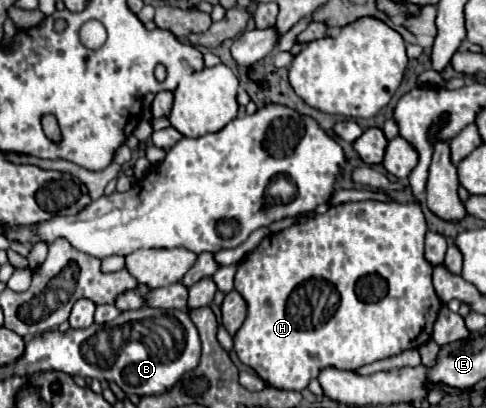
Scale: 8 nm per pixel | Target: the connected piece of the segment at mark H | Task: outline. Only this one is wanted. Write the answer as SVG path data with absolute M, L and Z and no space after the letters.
M364 200L364 202L348 202L348 204L338 204L338 206L330 206L324 214L320 214L320 216L314 216L314 218L308 218L304 224L292 224L290 228L286 228L286 230L282 230L282 232L276 232L276 234L270 234L270 236L266 236L260 244L258 244L258 248L256 250L252 250L250 254L246 254L240 262L238 262L238 270L236 270L236 276L234 276L234 288L236 288L236 292L240 292L240 296L246 300L246 306L248 306L248 316L246 316L246 320L244 320L244 324L240 326L240 330L234 334L234 350L236 350L236 354L238 354L238 358L240 358L240 362L244 362L246 366L250 366L268 386L274 386L274 388L280 388L280 390L304 390L306 386L308 386L308 382L312 380L312 378L316 378L318 376L318 372L322 370L322 368L328 368L328 366L332 366L332 368L340 368L340 370L356 370L356 368L360 368L360 366L366 366L366 364L372 364L372 362L376 362L376 360L384 360L384 358L390 358L390 356L396 356L396 354L400 354L400 352L404 352L404 350L410 350L410 348L414 348L414 340L420 336L420 332L424 330L424 326L426 326L426 318L430 318L430 324L432 324L432 320L436 320L436 314L438 314L438 308L440 308L440 298L436 296L436 292L434 292L434 286L432 286L432 266L426 262L426 258L424 258L424 234L426 234L426 222L424 222L424 214L422 214L422 210L420 210L420 206L418 204L412 204L412 202L408 202L408 204L398 204L398 202L378 202L378 200Z

